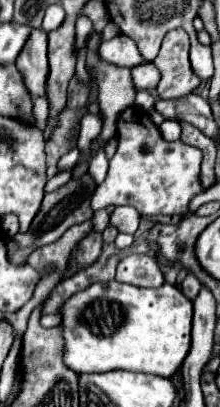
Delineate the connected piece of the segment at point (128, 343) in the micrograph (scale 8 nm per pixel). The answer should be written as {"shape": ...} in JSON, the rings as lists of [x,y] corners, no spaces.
{"shape":[[[97,282],[69,298],[61,314],[65,362],[79,374],[131,370],[171,378],[191,348],[193,304],[181,288],[167,282],[159,288]]]}

